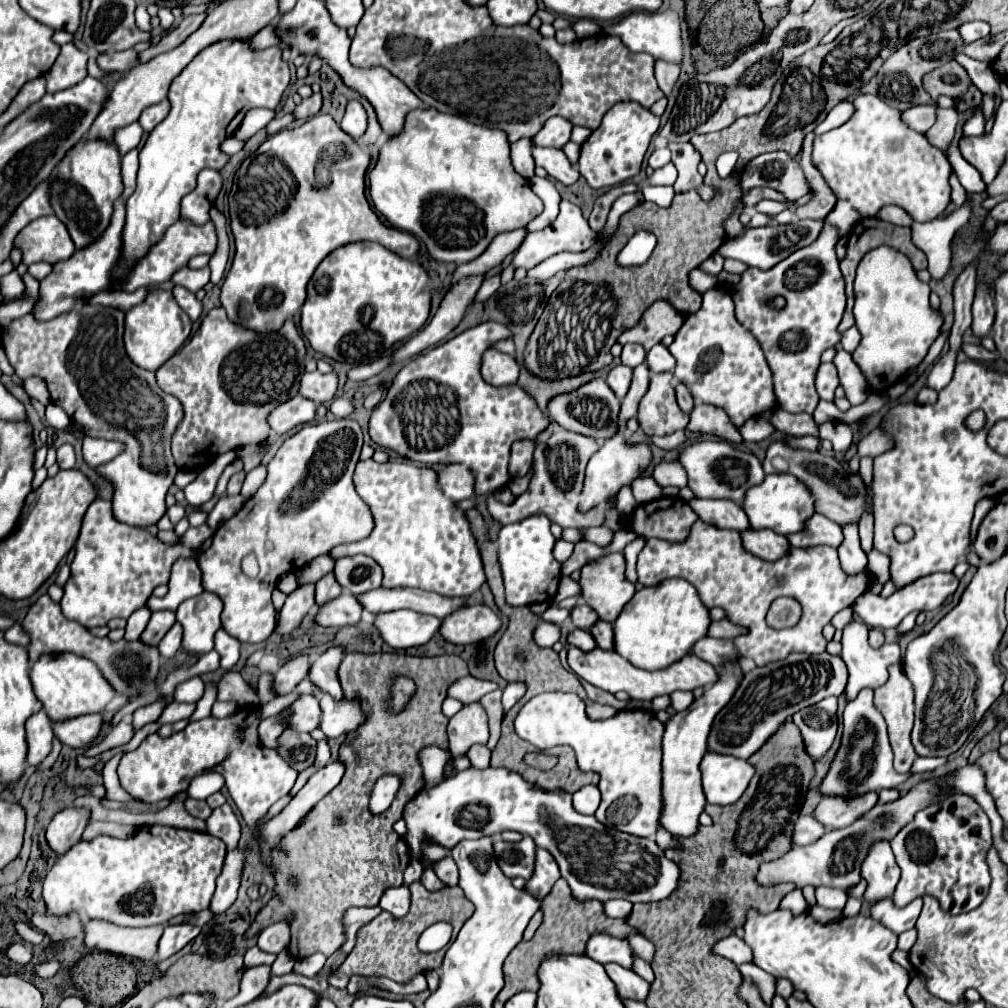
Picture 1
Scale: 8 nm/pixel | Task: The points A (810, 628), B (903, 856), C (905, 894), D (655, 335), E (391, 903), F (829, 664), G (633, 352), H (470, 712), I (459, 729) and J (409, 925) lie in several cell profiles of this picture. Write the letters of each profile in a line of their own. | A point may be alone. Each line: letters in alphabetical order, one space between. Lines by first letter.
A
B C
D
E
F
G
H I
J

